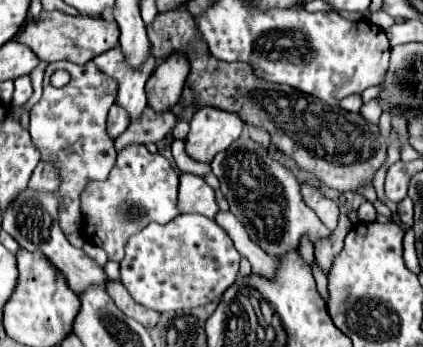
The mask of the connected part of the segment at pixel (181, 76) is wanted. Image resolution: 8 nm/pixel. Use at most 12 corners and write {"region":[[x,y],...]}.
{"region":[[185,53],[159,63],[147,81],[147,103],[169,111],[191,67]]}

